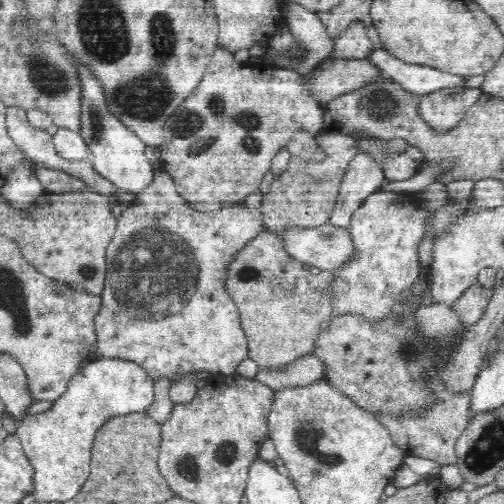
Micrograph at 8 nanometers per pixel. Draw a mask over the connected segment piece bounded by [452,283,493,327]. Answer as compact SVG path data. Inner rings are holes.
M479 283L472 285L453 304L457 317L464 326L476 325L482 318L486 306L493 295L493 289L483 288Z

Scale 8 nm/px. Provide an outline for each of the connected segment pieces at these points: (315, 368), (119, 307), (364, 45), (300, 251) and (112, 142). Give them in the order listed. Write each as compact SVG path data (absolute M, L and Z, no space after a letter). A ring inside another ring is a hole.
M313 353L296 358L286 368L272 368L272 370L260 368L254 378L262 384L267 384L273 391L278 391L282 388L314 384L324 379L326 370L324 363Z
M129 203L126 210L117 219L115 234L110 240L105 254L107 255L107 273L105 276L104 288L101 294L101 307L94 317L97 335L97 356L100 359L122 359L130 360L139 364L152 380L157 381L163 378L175 378L195 371L215 372L225 375L235 374L238 364L248 358L248 337L241 326L240 313L236 303L226 291L226 268L232 262L236 252L243 248L251 240L254 240L260 232L264 231L263 216L259 209L246 207L245 204L232 204L224 206L220 210L210 210L208 212L198 212L186 204L164 204L164 212L158 211L156 214L148 212L142 204Z
M359 20L352 24L338 37L333 39L334 52L330 53L330 61L365 60L375 45L366 35L366 25Z
M326 222L316 228L288 228L284 232L274 232L274 234L282 239L284 249L296 260L316 266L320 270L340 270L348 260L358 256L354 241L350 237L350 229L334 227L332 223Z
M74 55L70 56L75 60L79 69L81 96L83 96L82 104L80 104L80 134L89 150L88 160L96 172L110 180L118 189L122 189L126 193L138 194L143 192L152 184L156 171L144 155L146 143L142 142L136 133L122 125L122 122L110 113L102 83L90 73L90 69L86 68L86 65L80 65Z

